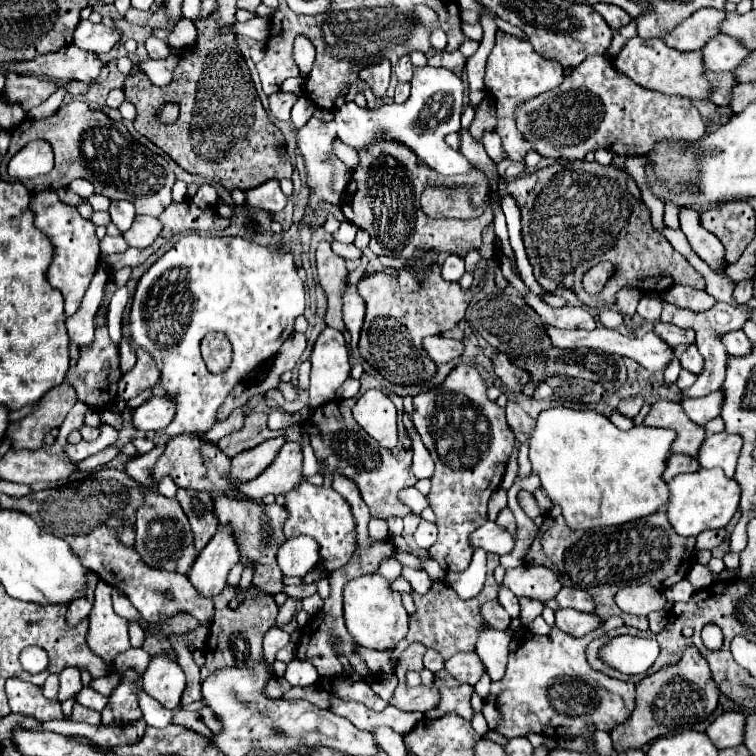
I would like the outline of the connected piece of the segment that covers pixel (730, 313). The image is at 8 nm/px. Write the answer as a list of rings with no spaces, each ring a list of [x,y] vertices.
[[[663,302],[662,315],[660,315],[660,321],[664,323],[671,323],[682,328],[692,328],[696,332],[696,342],[699,352],[704,358],[704,369],[702,373],[698,375],[696,383],[684,391],[684,397],[704,397],[718,391],[722,381],[724,381],[724,371],[726,371],[726,359],[728,359],[728,352],[724,345],[720,341],[720,336],[728,333],[728,331],[734,331],[734,329],[740,329],[742,323],[746,321],[746,315],[742,309],[738,307],[732,307],[728,303],[716,303],[712,309],[704,312],[695,312],[690,309],[684,309],[680,307],[674,307],[670,303]]]

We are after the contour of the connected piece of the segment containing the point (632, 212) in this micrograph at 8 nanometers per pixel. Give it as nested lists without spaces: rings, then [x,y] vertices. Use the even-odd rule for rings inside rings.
[[[578,161],[566,167],[552,165],[538,169],[526,177],[508,181],[508,185],[522,209],[522,237],[528,259],[534,265],[534,277],[544,289],[556,291],[566,287],[588,307],[604,307],[604,303],[610,307],[622,287],[642,289],[642,281],[646,291],[664,291],[676,283],[704,289],[702,275],[662,233],[652,229],[650,211],[626,191],[626,179],[620,169]],[[550,199],[552,207],[548,205]],[[604,261],[618,267],[616,283],[608,283],[604,293],[590,295],[582,287],[582,275]]]

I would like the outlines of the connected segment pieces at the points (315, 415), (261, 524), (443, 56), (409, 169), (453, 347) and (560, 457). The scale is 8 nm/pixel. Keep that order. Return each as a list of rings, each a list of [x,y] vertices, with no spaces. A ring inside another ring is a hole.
[[[332,399],[330,403],[312,409],[310,419],[302,423],[302,431],[308,433],[314,455],[326,473],[330,475],[342,473],[356,483],[364,503],[370,507],[372,517],[382,519],[390,515],[404,517],[408,509],[398,501],[398,491],[416,483],[416,477],[410,471],[412,465],[410,437],[400,437],[398,445],[392,451],[384,449],[354,421],[352,407],[354,399]]]
[[[214,495],[214,513],[220,523],[228,523],[234,529],[234,537],[238,547],[242,547],[242,563],[264,563],[264,585],[268,593],[284,591],[284,575],[276,565],[276,549],[284,543],[284,521],[288,519],[288,511],[274,503],[274,505],[258,505],[254,501],[236,501],[222,495]]]
[[[444,51],[444,53],[436,53],[434,57],[430,57],[428,65],[432,65],[432,67],[446,67],[446,69],[450,69],[456,75],[462,75],[466,59],[462,57],[460,51],[454,51],[454,53],[446,53]]]
[[[376,139],[374,143],[370,143],[370,147],[366,147],[366,151],[358,151],[360,163],[358,167],[352,171],[352,179],[346,185],[346,191],[342,195],[342,213],[346,215],[346,219],[354,225],[358,225],[360,229],[370,233],[370,249],[376,255],[388,255],[388,257],[418,257],[420,253],[434,249],[434,251],[452,251],[456,255],[466,255],[466,249],[476,247],[480,249],[482,241],[480,241],[480,233],[482,229],[494,219],[492,211],[490,211],[490,185],[488,179],[482,177],[480,171],[470,171],[466,175],[454,175],[454,177],[446,177],[446,175],[438,175],[436,171],[430,171],[426,167],[426,163],[422,163],[414,153],[410,153],[410,147],[402,147],[402,143],[394,143],[394,139]],[[458,183],[476,183],[478,191],[472,197],[472,205],[480,205],[484,207],[484,213],[476,219],[434,219],[424,215],[422,207],[420,207],[420,193],[426,185],[458,185]]]
[[[434,335],[434,337],[424,339],[424,349],[440,365],[440,363],[450,363],[450,361],[460,359],[460,355],[464,355],[464,351],[466,351],[466,345],[464,345],[464,341]]]
[[[550,407],[550,409],[546,409],[538,415],[534,431],[530,433],[530,465],[532,465],[532,473],[540,477],[540,485],[542,485],[542,491],[546,493],[546,497],[562,509],[562,515],[564,515],[570,529],[576,531],[576,529],[590,529],[590,527],[622,525],[622,523],[652,515],[654,511],[666,507],[666,503],[668,503],[668,485],[662,481],[662,471],[666,467],[666,459],[670,457],[670,445],[672,445],[674,437],[676,437],[676,433],[672,429],[654,429],[654,427],[640,425],[640,427],[632,427],[630,431],[622,431],[608,417],[604,417],[596,411],[574,411],[574,409],[568,409],[568,407]]]

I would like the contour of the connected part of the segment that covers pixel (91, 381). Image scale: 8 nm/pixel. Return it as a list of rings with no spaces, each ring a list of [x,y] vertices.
[[[96,327],[94,343],[80,349],[78,367],[74,367],[74,369],[68,371],[66,381],[76,389],[78,401],[86,403],[92,409],[102,409],[108,403],[112,403],[116,397],[88,397],[88,395],[92,395],[94,391],[108,391],[110,385],[112,385],[112,393],[116,393],[116,383],[118,383],[120,377],[122,377],[122,373],[120,373],[120,365],[118,365],[118,347],[110,341],[106,327]]]

